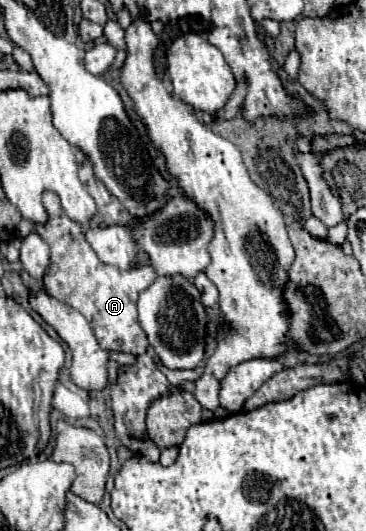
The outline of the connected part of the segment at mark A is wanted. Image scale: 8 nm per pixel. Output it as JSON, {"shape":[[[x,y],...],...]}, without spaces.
{"shape":[[[50,190],[44,192],[42,204],[48,212],[48,222],[34,224],[34,230],[50,246],[52,260],[52,266],[48,266],[48,270],[44,272],[42,288],[58,302],[78,310],[92,324],[96,340],[102,348],[114,352],[130,352],[134,356],[144,354],[148,348],[148,338],[138,322],[136,304],[140,292],[144,292],[156,280],[150,262],[146,262],[146,256],[140,254],[140,264],[128,272],[122,272],[114,266],[106,266],[84,240],[84,228],[78,222],[68,220],[66,214],[62,214],[56,194],[52,194]]]}

